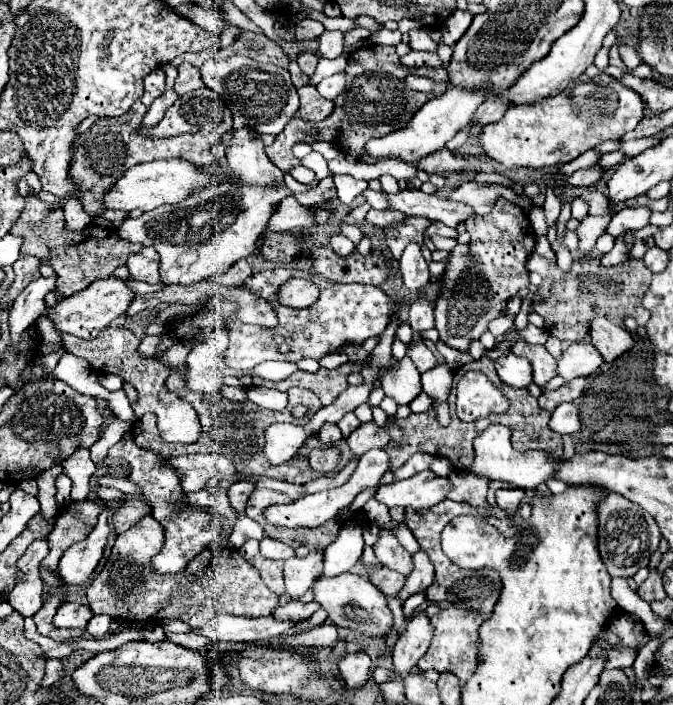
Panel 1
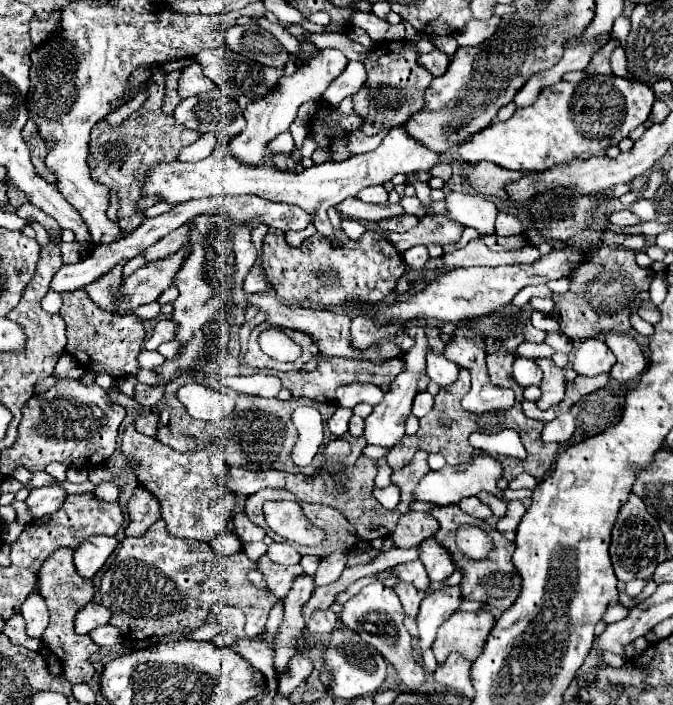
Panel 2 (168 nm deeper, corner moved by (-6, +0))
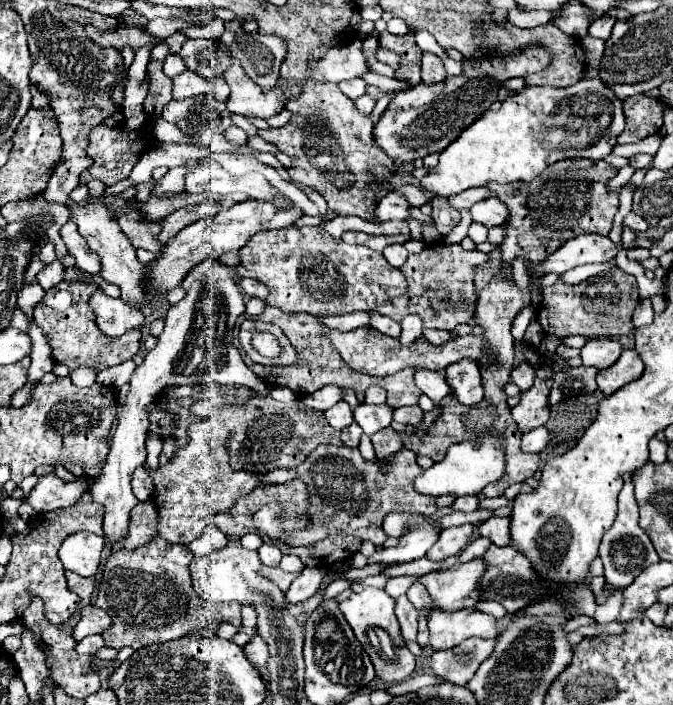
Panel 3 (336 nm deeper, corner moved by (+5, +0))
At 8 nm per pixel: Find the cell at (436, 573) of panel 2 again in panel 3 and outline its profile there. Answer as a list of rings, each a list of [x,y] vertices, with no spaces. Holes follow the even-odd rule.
[[[463,524],[463,526],[451,526],[445,528],[435,542],[435,546],[427,552],[427,558],[431,560],[445,560],[457,556],[473,538],[473,524]]]

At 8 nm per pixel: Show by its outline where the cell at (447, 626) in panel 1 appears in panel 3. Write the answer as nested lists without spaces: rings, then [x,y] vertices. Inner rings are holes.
[[[479,610],[435,612],[429,614],[429,644],[433,650],[447,650],[467,638],[495,638],[499,634],[497,620]]]

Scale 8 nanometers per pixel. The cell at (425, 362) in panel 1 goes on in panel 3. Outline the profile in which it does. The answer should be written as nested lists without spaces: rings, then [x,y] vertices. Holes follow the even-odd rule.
[[[415,368],[415,384],[435,404],[439,404],[451,392],[451,386],[447,384],[443,372],[435,372],[435,370],[427,370],[427,368]]]

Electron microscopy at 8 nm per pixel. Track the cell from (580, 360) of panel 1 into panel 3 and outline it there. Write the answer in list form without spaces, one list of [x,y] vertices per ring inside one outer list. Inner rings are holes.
[[[591,338],[581,348],[583,366],[595,366],[599,370],[613,366],[623,352],[623,346],[617,338]]]

